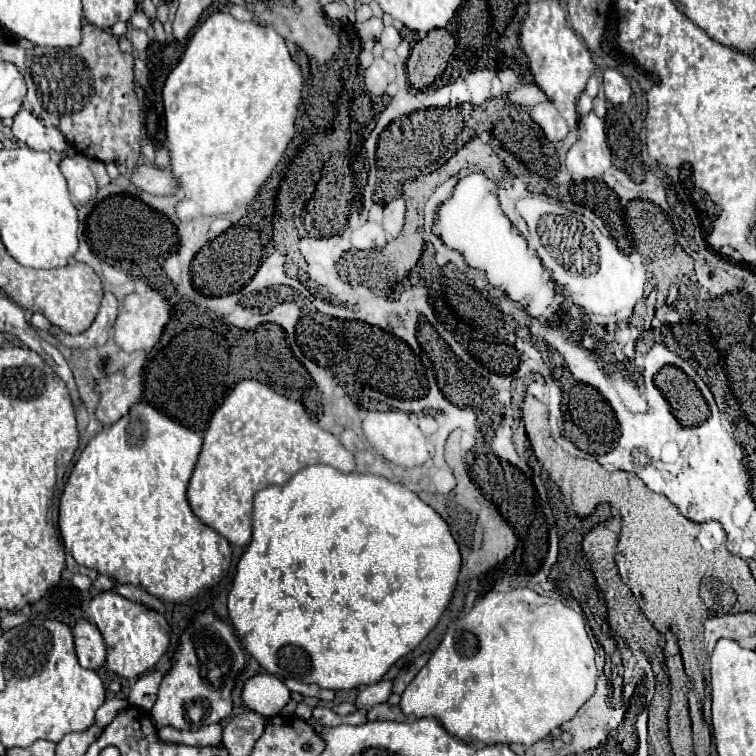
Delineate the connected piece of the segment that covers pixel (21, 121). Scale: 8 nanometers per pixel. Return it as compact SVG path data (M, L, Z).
M19 110L17 116L15 116L15 122L13 122L13 136L33 148L33 150L53 150L53 138L49 134L49 130L27 110Z

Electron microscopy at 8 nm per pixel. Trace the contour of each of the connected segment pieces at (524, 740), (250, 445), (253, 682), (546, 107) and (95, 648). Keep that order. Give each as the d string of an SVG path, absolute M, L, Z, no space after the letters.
M515 588L511 592L489 592L473 606L471 612L467 612L463 618L459 618L457 622L453 622L447 628L447 632L445 632L439 648L433 652L431 660L425 664L425 668L419 670L419 674L413 678L413 682L401 694L399 706L405 714L413 714L417 718L427 718L427 716L437 718L445 726L445 730L449 730L449 734L463 738L463 742L467 742L467 744L475 744L475 742L477 744L535 744L535 742L539 742L539 738L545 738L553 728L569 722L577 714L577 710L593 696L597 675L595 650L587 636L585 620L581 616L581 612L575 612L573 608L565 606L563 602L559 602L551 596L541 596L529 588Z
M241 380L205 430L203 450L187 488L187 500L195 516L225 536L229 544L247 546L251 542L253 496L269 484L287 482L311 462L355 472L355 456L343 448L337 436L321 430L301 402L277 394L259 380Z
M257 674L243 688L243 702L257 714L273 718L291 700L289 688L273 674Z
M537 104L537 106L533 106L531 108L531 118L537 124L541 124L541 128L545 130L545 134L549 136L551 142L563 140L565 134L569 134L569 126L559 116L559 112L555 110L553 104Z
M77 620L73 626L73 636L75 636L75 650L79 664L89 670L97 670L99 666L105 664L105 642L97 626L89 620Z

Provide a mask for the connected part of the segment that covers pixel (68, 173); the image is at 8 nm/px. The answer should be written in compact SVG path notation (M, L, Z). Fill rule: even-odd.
M77 154L73 158L61 160L61 172L67 180L71 200L75 206L83 206L85 202L91 202L97 196L97 184L95 176L89 168L89 160L83 154Z

